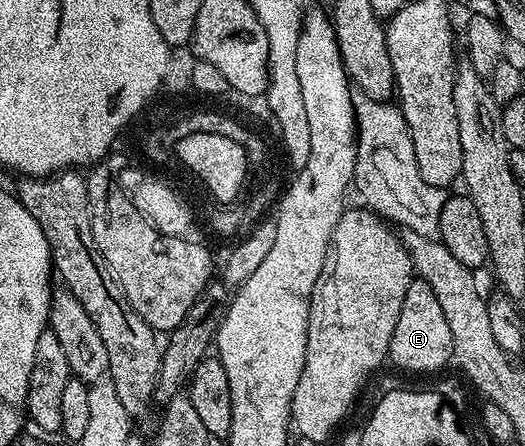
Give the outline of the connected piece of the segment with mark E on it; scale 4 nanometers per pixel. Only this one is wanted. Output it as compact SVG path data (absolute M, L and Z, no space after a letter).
M415 278L407 286L403 310L399 310L399 322L395 322L395 334L391 334L388 363L405 372L437 372L445 363L450 363L452 355L451 326L447 326L439 298L435 298L435 290L425 280Z

